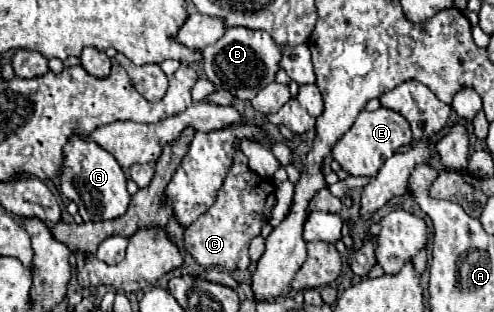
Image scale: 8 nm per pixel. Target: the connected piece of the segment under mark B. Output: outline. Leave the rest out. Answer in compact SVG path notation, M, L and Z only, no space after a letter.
M229 28L213 46L203 50L203 58L205 74L215 88L223 88L241 100L253 100L261 88L275 80L275 74L279 72L281 50L263 30Z

